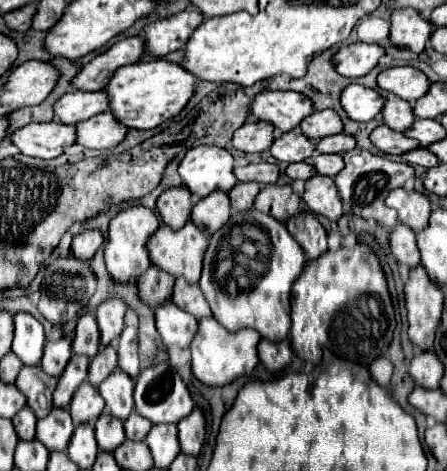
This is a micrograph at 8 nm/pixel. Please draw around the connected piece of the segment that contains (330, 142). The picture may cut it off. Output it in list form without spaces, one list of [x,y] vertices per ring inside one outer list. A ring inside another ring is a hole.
[[[339,133],[339,135],[331,135],[331,137],[325,137],[325,139],[319,139],[315,149],[319,153],[341,153],[343,155],[343,153],[355,149],[355,139],[345,135],[345,133]]]

